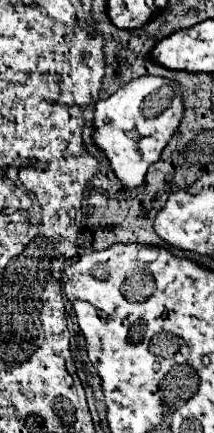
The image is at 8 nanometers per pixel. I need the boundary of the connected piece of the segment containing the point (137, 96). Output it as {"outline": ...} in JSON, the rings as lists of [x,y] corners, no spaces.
{"outline":[[[144,75],[120,87],[114,95],[96,103],[94,109],[94,139],[104,149],[116,177],[126,187],[144,183],[144,175],[152,163],[160,159],[162,149],[168,145],[184,117],[184,87],[160,75]]]}

